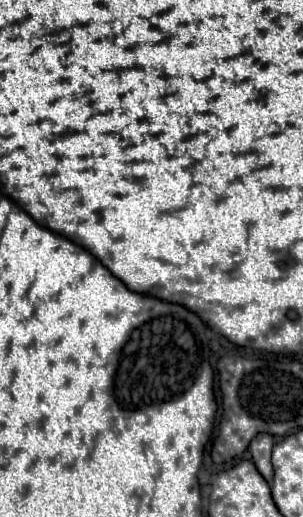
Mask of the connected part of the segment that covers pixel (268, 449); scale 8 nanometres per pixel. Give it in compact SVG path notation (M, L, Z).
M268 433L256 435L250 443L252 461L268 483L272 483L272 447L274 447L274 439Z

